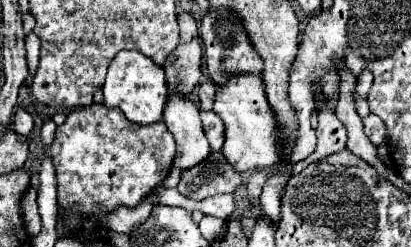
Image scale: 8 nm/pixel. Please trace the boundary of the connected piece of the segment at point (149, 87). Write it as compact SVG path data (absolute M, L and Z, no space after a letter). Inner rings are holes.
M120 51L112 59L104 83L104 105L108 109L118 107L126 119L138 125L150 125L156 121L162 121L162 111L166 103L168 87L166 87L166 77L164 69L156 65L150 57L142 55L140 51Z

